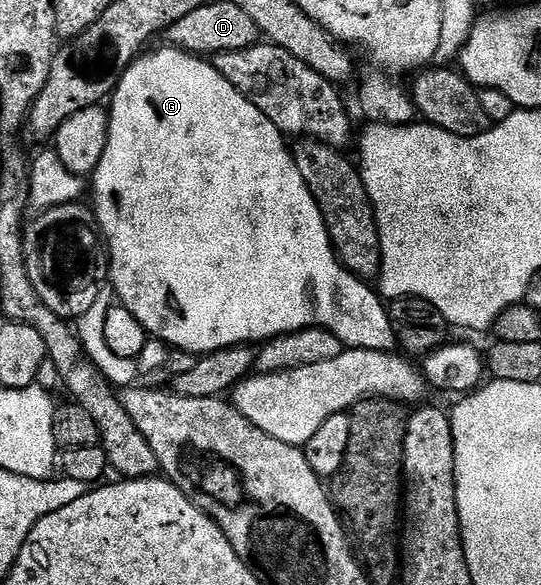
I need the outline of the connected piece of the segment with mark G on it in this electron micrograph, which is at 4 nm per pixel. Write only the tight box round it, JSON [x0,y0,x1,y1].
[93,47,397,355]

